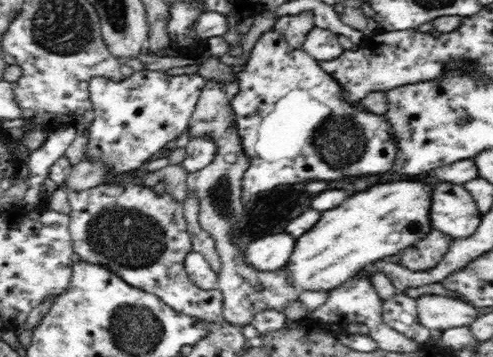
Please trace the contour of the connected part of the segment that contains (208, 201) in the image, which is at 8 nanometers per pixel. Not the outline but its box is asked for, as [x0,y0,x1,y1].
[186,81,299,326]

